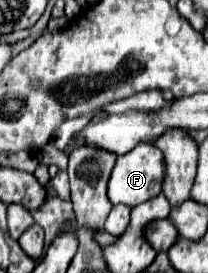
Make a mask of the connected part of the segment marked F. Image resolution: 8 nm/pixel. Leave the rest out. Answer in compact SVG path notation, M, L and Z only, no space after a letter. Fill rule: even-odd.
M136 145L136 149L124 157L116 159L112 169L112 177L108 181L108 199L112 205L128 205L136 207L162 191L164 181L164 159L160 157L160 149L156 145Z

